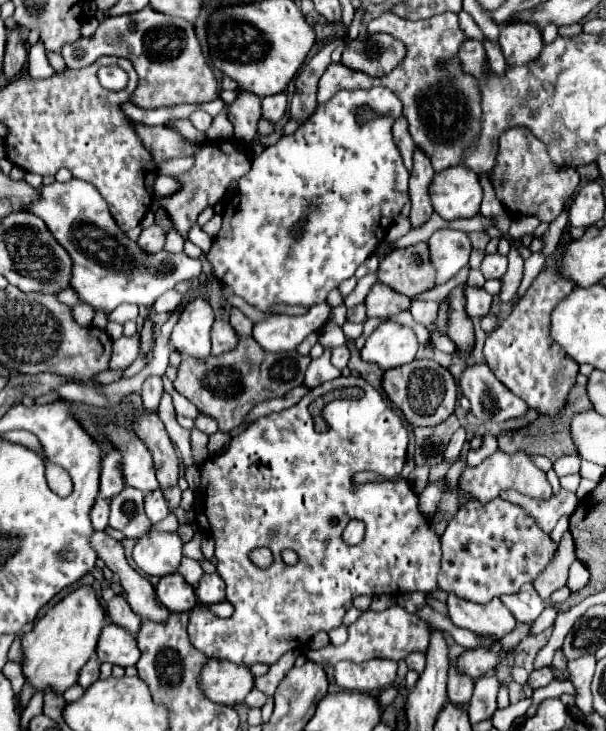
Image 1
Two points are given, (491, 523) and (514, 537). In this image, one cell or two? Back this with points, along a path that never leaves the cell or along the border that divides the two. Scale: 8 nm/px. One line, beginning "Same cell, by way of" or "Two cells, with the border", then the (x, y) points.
Same cell, by way of (501, 527)

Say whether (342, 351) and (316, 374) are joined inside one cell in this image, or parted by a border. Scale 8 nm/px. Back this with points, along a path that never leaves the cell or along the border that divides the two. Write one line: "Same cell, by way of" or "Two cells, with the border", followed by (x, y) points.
Two cells, with the border (331, 350), (332, 356), (330, 361), (333, 363), (333, 366), (336, 366), (337, 368), (339, 368), (339, 370), (342, 370)

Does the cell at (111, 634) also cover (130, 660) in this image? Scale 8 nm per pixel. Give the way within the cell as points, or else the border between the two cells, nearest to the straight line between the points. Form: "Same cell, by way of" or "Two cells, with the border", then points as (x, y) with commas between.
Same cell, by way of (122, 660)

